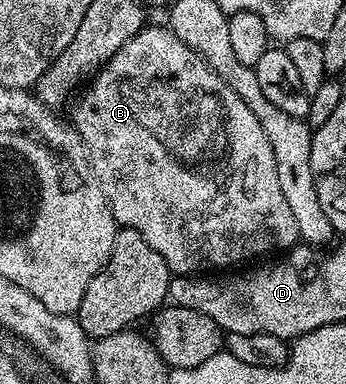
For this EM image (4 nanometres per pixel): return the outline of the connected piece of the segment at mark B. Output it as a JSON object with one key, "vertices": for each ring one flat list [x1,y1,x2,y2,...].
{"vertices":[[168,26,142,27,134,39,127,41,127,45,123,45,123,49,119,49,119,53,115,53,115,57,111,57,109,62,92,76,90,83,93,84,85,92,80,92,81,100,73,107,72,126,76,128,88,150,89,163,113,211,114,219,121,227,135,229,135,233,139,233,139,237,143,237,143,241,147,241,147,245,151,245,151,249,155,249,155,253,163,257,170,272,177,275,201,273,208,263,213,267,221,267,217,269,229,269,232,268,229,267,232,263,241,263,244,259,255,258,256,255,281,253,290,247,298,246,295,217,287,205,287,200,283,198,283,189,279,189,279,177,275,174,275,153,271,153,271,141,267,141,267,133,263,133,255,113,251,113,251,109,243,105,239,93,235,93,231,85,224,83,190,47,183,45,183,41,179,41,179,37,175,37,175,33,169,30]]}

